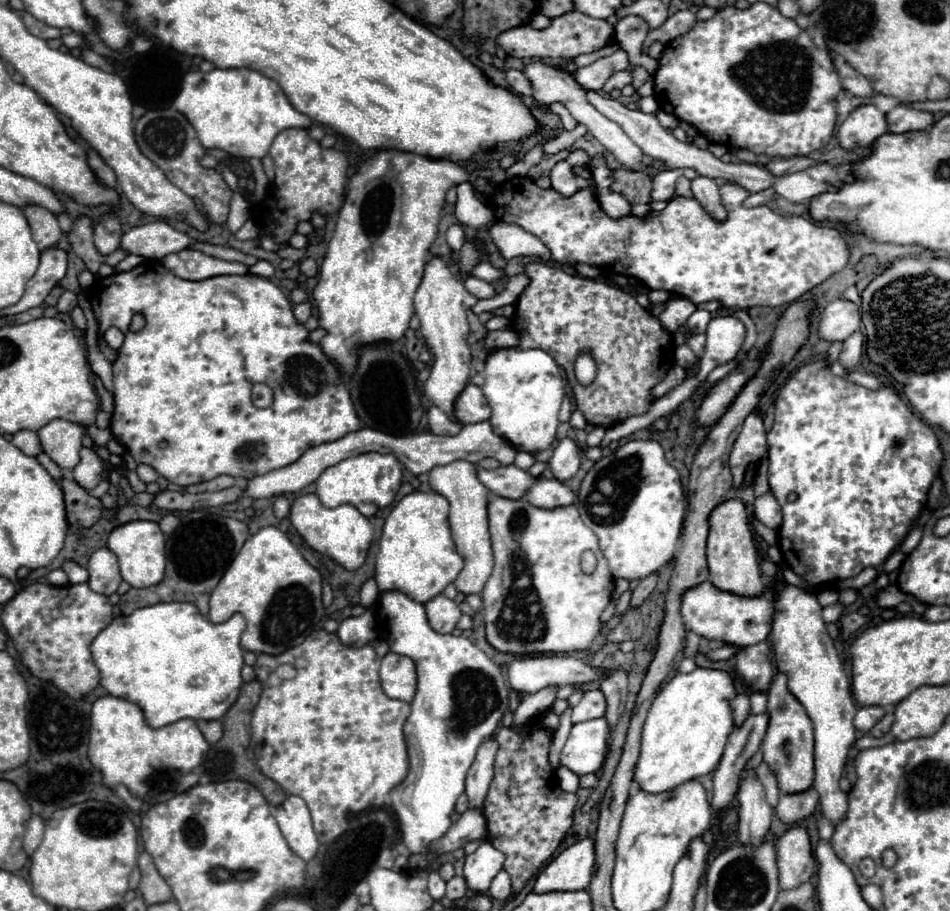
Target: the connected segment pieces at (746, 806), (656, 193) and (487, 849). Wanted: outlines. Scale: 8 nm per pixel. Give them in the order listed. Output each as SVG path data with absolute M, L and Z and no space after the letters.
M747 774L737 792L739 802L739 842L741 844L763 844L771 830L773 808L765 800L765 790L761 782Z
M690 168L653 172L653 194L651 194L651 200L671 200L675 196L675 180L681 176L687 177L689 172L694 172L694 178L698 176L695 170Z
M483 840L483 844L465 858L463 874L469 890L473 890L475 894L485 894L493 878L501 872L503 860L505 856L495 850L487 840Z

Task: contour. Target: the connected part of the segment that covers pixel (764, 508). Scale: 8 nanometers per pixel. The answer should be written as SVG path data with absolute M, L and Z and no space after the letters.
M765 494L755 500L755 518L771 530L779 530L781 524L781 508L771 494Z

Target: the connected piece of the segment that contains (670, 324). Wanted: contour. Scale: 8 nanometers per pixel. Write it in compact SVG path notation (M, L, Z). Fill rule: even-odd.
M675 296L675 298L671 298L665 304L665 310L659 316L659 320L673 334L673 332L677 332L687 322L687 318L691 316L691 312L695 312L695 310L697 310L697 306L691 300Z

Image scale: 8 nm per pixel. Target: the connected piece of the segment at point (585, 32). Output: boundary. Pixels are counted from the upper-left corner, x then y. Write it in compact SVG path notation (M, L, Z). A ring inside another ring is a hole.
M569 12L565 16L553 18L551 26L545 30L535 30L531 26L511 28L497 36L497 44L513 58L575 58L579 54L589 54L613 40L613 26L607 20L597 20L581 12Z

